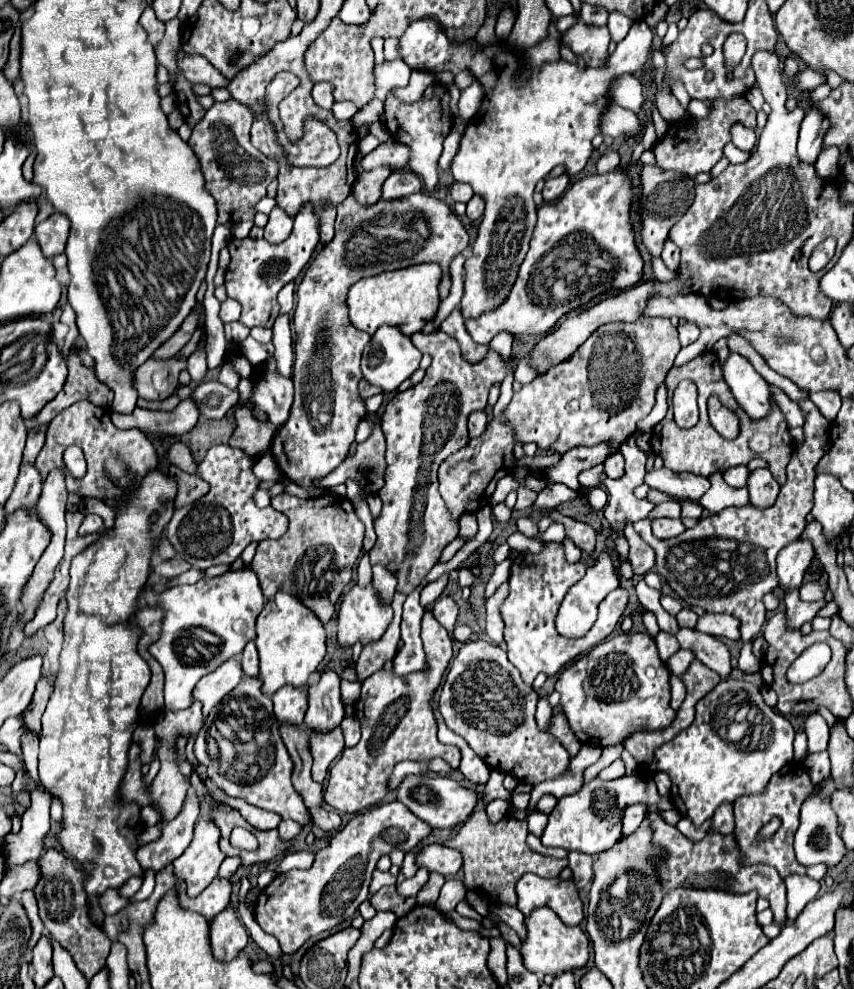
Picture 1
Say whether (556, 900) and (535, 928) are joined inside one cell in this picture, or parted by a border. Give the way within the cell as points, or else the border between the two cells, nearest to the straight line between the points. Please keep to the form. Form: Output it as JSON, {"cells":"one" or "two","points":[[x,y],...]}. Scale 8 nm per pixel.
{"cells":"two","points":[[525,916],[531,915],[532,911],[538,909],[538,907],[546,906],[554,911],[562,920],[562,923],[580,926]]}

